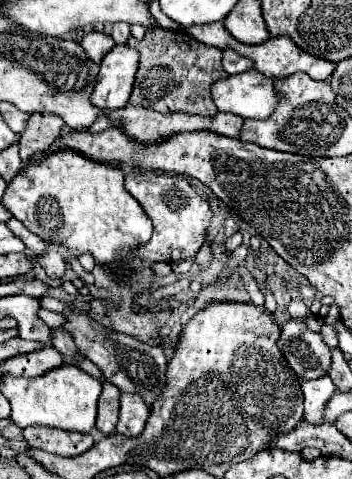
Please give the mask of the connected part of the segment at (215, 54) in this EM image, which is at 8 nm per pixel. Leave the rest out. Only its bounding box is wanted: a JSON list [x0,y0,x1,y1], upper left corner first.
[127,27,227,115]

